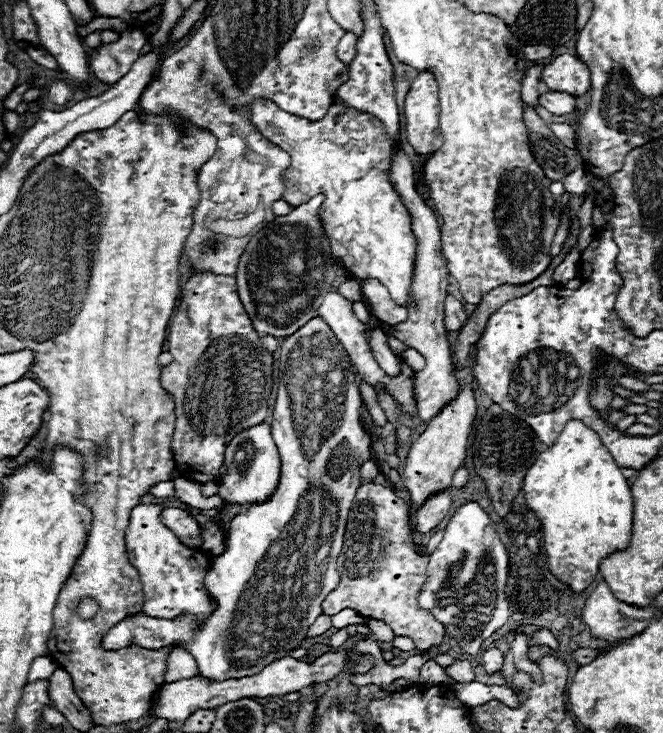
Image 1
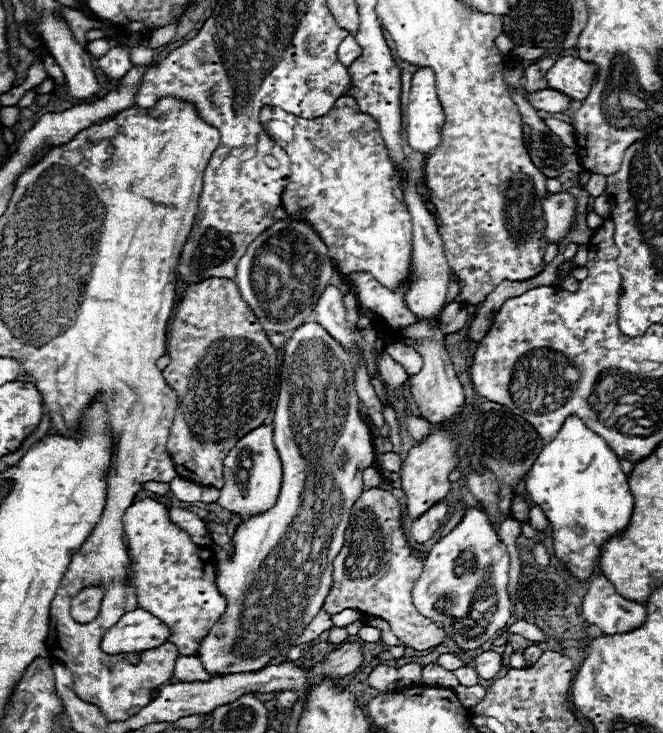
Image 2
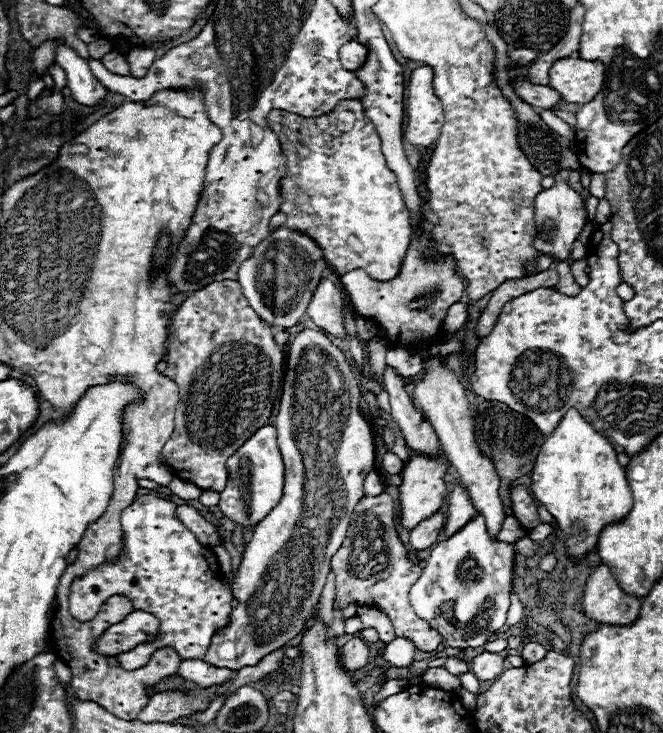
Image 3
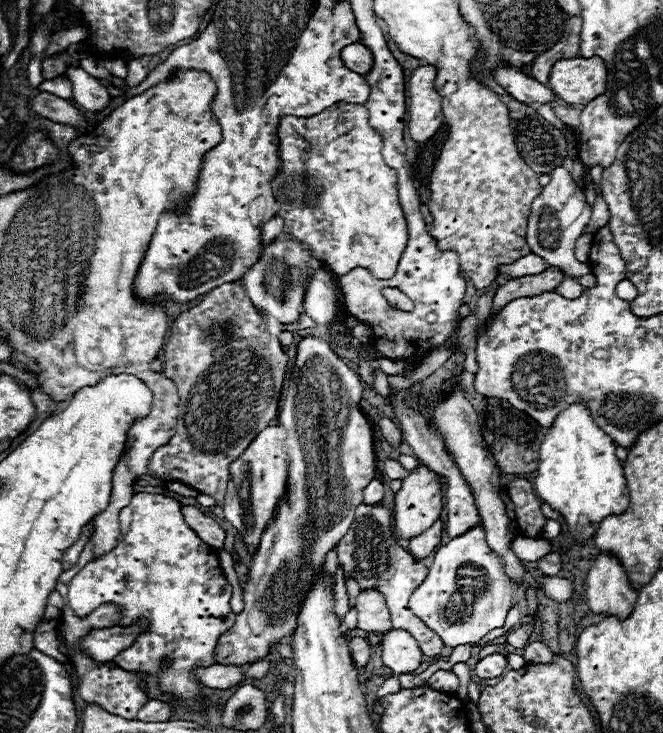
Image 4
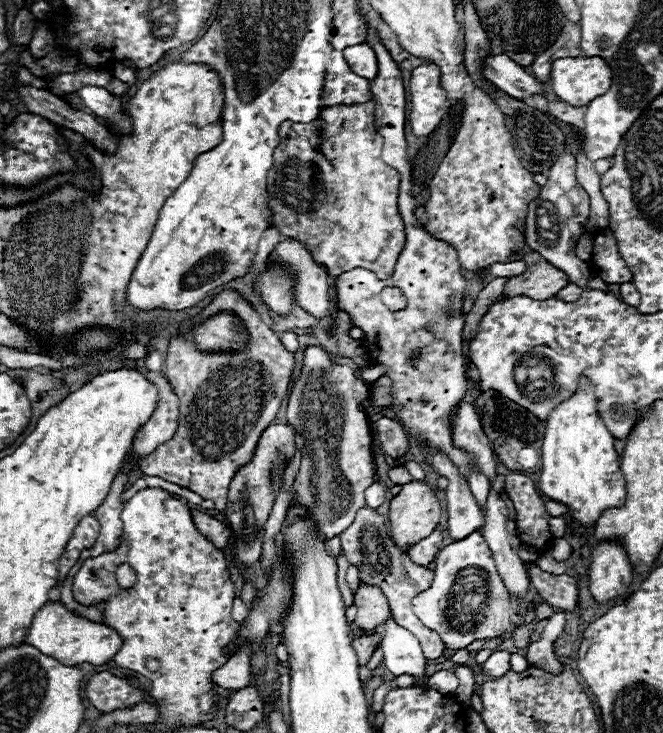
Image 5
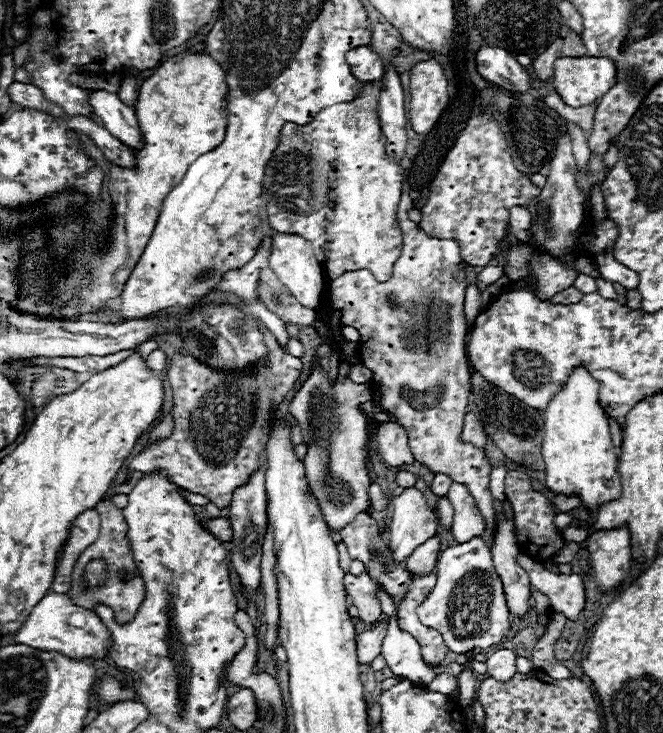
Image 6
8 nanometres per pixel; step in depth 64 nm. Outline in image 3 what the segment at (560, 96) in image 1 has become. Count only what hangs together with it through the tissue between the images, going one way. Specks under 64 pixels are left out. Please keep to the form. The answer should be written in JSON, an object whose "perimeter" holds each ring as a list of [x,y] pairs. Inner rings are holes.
{"perimeter":[[[512,78],[510,84],[520,100],[524,100],[526,104],[536,106],[536,108],[554,108],[560,100],[560,94],[556,90],[552,90],[550,86],[532,84],[522,78]]]}

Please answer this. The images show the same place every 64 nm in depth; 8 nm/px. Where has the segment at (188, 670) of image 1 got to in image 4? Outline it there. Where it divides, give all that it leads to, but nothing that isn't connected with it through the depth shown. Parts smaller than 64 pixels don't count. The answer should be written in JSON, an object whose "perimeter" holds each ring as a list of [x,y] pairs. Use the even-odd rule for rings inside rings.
{"perimeter":[[[218,664],[218,666],[210,666],[210,668],[196,668],[194,670],[198,680],[208,686],[208,688],[220,688],[220,690],[226,690],[226,688],[232,688],[236,686],[242,678],[244,678],[244,666],[234,666],[234,664]]]}

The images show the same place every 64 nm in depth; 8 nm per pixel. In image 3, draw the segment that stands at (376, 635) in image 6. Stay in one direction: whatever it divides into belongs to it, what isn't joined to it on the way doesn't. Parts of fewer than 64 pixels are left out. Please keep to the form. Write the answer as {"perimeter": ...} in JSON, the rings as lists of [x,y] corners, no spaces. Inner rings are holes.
{"perimeter":[[[352,638],[342,646],[342,664],[350,672],[356,672],[368,664],[370,650],[366,648],[366,642],[360,638]]]}

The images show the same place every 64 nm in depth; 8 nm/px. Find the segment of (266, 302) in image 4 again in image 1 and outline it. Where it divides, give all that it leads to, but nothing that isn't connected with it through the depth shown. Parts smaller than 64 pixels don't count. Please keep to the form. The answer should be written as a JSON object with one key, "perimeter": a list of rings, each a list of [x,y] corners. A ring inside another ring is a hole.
{"perimeter":[[[316,196],[294,208],[288,216],[274,218],[274,222],[252,236],[240,258],[236,272],[238,296],[260,334],[276,338],[294,334],[316,316],[326,292],[332,290],[340,262],[328,252],[330,244],[316,216],[322,202],[324,196]],[[294,242],[302,242],[304,248],[294,248]]]}

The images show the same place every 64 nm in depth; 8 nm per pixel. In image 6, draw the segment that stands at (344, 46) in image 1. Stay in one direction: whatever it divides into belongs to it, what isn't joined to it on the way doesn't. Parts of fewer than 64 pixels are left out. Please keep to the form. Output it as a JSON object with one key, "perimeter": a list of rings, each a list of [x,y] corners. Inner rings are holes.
{"perimeter":[[[360,46],[350,50],[346,54],[346,62],[350,64],[354,76],[358,76],[358,80],[362,82],[374,82],[384,76],[384,64],[372,48]]]}

